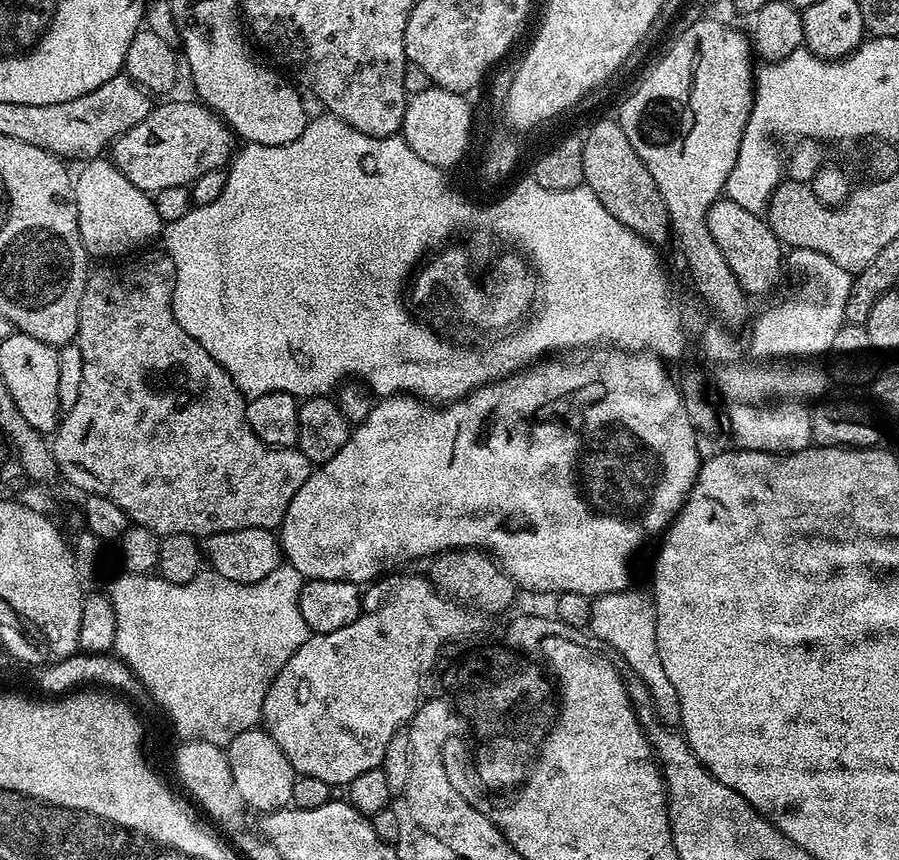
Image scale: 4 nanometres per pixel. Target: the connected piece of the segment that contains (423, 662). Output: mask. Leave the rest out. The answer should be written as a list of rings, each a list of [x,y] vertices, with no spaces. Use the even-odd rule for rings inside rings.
[[[385,574],[379,580],[367,585],[362,596],[360,616],[354,622],[350,622],[350,626],[342,626],[342,630],[334,630],[333,632],[317,632],[309,635],[308,640],[302,642],[302,646],[298,646],[295,654],[288,659],[286,666],[282,666],[282,670],[273,678],[272,684],[268,688],[268,693],[264,699],[263,727],[272,735],[274,742],[278,742],[282,754],[286,754],[286,758],[290,760],[290,766],[299,775],[319,778],[321,782],[333,786],[339,786],[339,784],[346,786],[351,780],[358,778],[358,774],[366,774],[366,770],[381,767],[390,738],[411,721],[421,703],[422,695],[420,696],[420,692],[422,693],[424,683],[421,679],[421,672],[428,670],[430,665],[437,663],[442,649],[448,643],[445,636],[452,636],[452,633],[464,633],[464,630],[468,629],[471,623],[472,613],[461,607],[455,608],[452,604],[448,604],[448,597],[432,583],[427,575],[396,575],[400,574]]]

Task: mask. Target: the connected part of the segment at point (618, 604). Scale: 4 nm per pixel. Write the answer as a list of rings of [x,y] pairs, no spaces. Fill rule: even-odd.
[[[630,586],[614,594],[602,594],[592,600],[588,628],[598,638],[602,638],[605,649],[617,652],[628,663],[628,668],[648,687],[652,700],[656,703],[655,712],[664,723],[673,726],[680,723],[678,694],[674,694],[674,685],[666,678],[662,667],[662,658],[658,658],[656,641],[656,606],[647,591],[639,592],[636,586]]]

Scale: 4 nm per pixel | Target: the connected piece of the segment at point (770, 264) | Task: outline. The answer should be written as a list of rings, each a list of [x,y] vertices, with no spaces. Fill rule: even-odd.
[[[721,198],[715,200],[708,210],[708,229],[718,250],[722,250],[734,278],[738,278],[742,290],[749,297],[764,296],[779,282],[780,264],[782,268],[786,252],[763,215]]]

